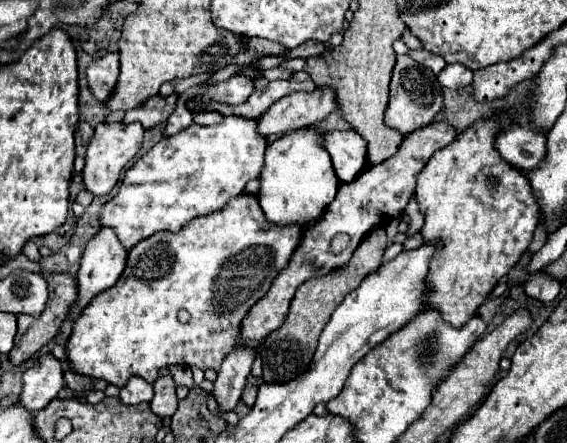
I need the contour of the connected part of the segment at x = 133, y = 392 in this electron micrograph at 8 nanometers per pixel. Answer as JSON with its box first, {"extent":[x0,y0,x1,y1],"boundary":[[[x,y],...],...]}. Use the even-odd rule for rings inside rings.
{"extent":[120,377,152,405],"boundary":[[[130,377],[130,381],[120,389],[120,401],[126,405],[136,405],[152,399],[152,385],[142,377]]]}

